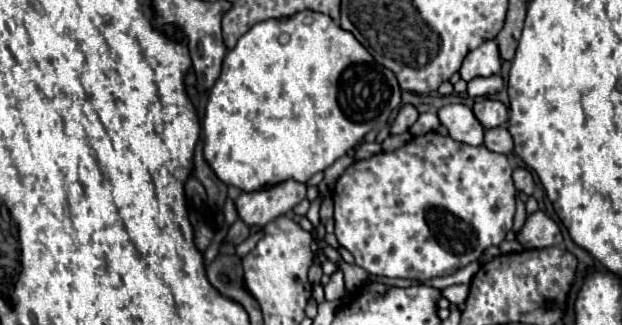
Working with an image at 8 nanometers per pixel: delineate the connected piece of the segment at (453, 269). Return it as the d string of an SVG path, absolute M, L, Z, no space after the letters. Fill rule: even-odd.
M427 133L421 137L411 139L401 149L391 153L377 153L369 159L355 161L351 167L345 169L345 173L335 181L335 193L333 193L333 205L335 205L335 235L341 247L345 247L359 267L363 267L371 275L383 275L383 277L407 277L407 279L431 279L431 277L447 277L457 273L459 269L467 267L473 261L479 261L485 249L499 245L507 231L513 227L513 215L515 215L515 187L513 187L513 169L505 155L489 151L485 145L471 147L459 141L453 141L451 137L443 137L439 133Z

